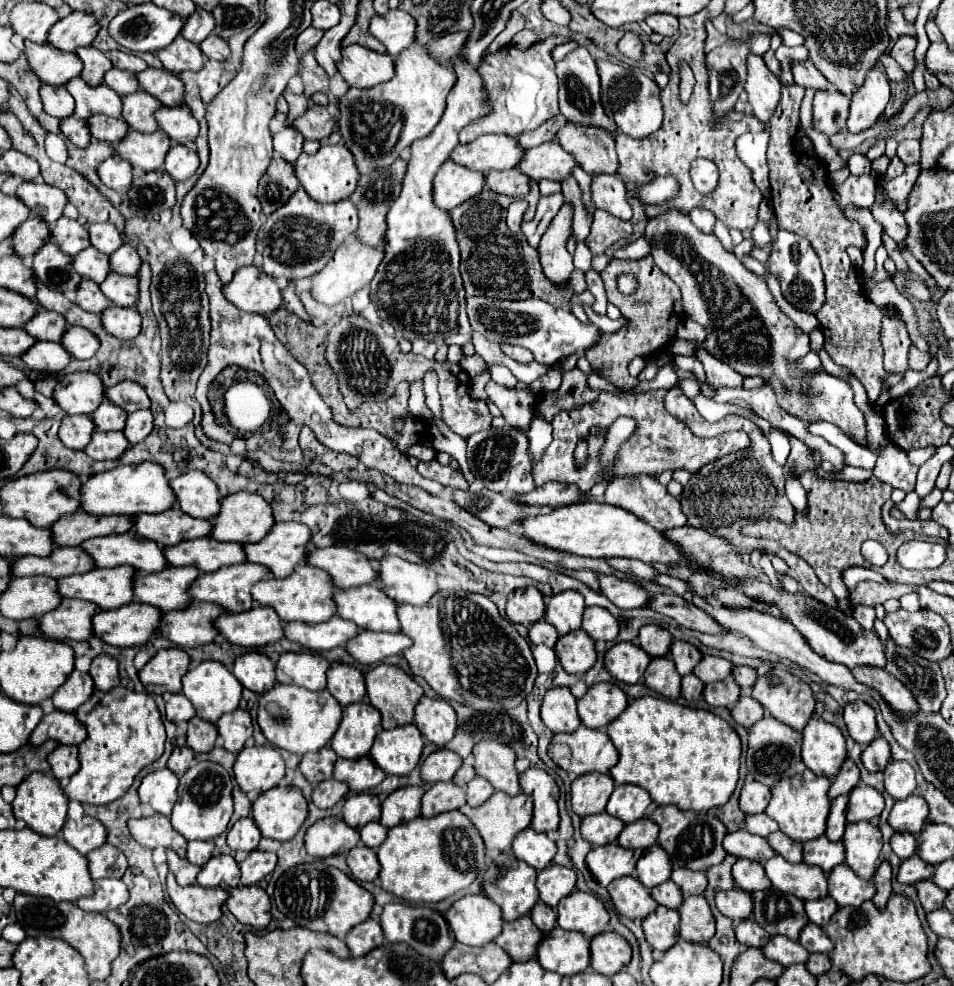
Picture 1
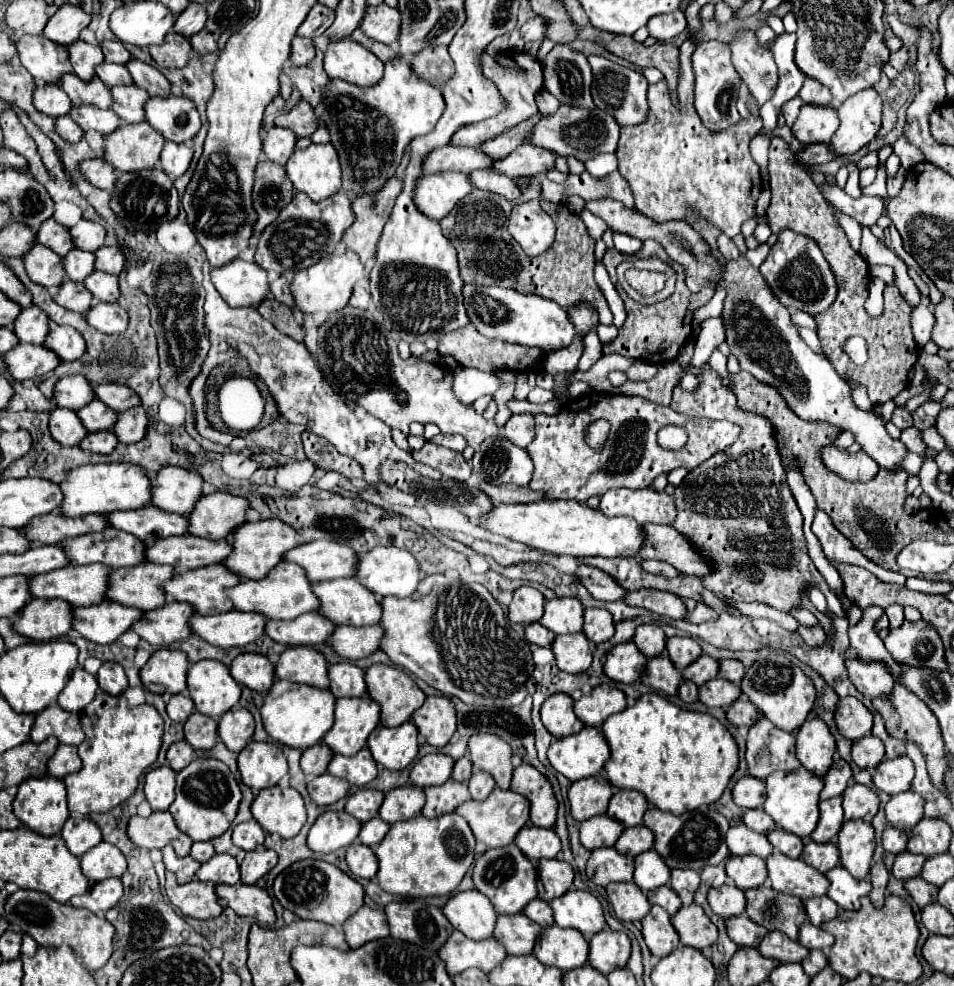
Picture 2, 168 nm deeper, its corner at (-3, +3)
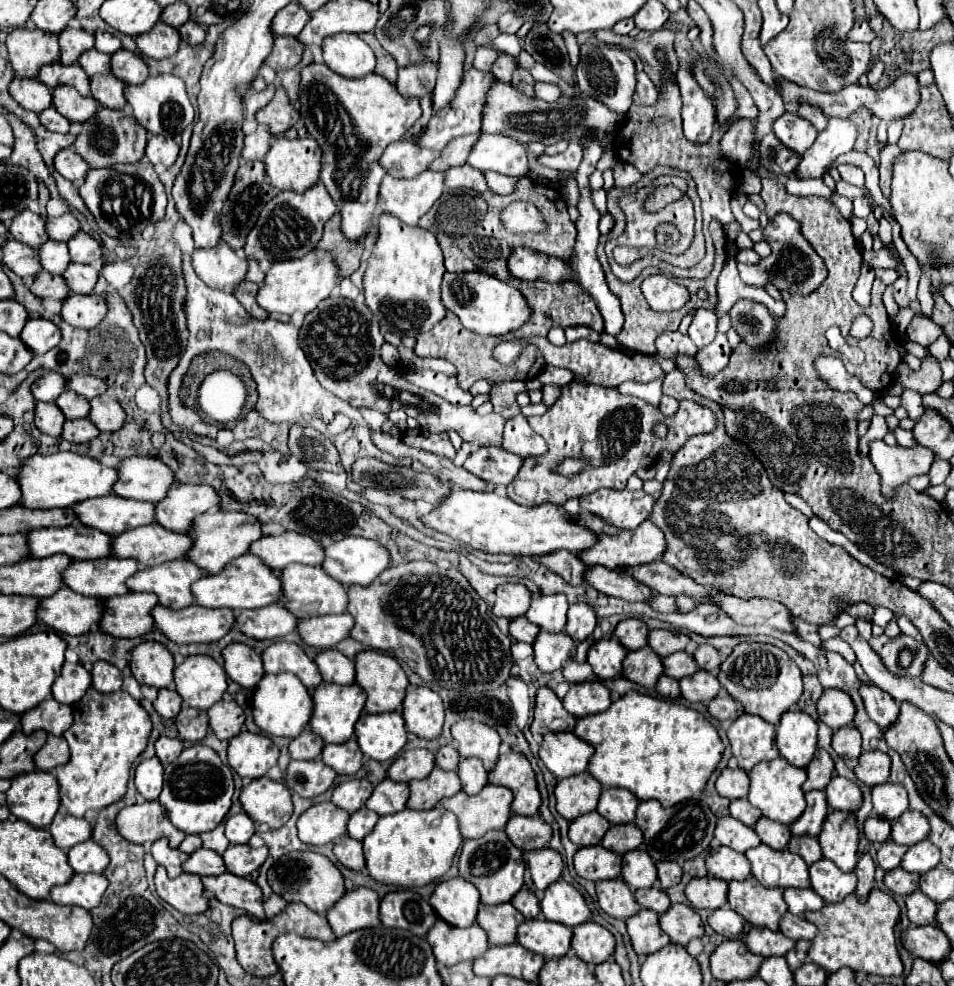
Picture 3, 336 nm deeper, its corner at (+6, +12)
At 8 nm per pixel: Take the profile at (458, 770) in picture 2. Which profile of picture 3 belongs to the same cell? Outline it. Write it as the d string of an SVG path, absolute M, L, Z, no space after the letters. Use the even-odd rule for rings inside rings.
M443 746L437 754L435 754L435 764L441 768L441 770L457 770L457 764L459 764L461 756L457 752L455 746Z

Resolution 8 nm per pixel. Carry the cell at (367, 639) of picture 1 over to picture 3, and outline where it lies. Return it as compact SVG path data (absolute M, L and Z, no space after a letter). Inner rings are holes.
M333 614L325 618L305 618L299 622L297 632L309 646L333 648L341 640L349 638L353 624L351 614Z

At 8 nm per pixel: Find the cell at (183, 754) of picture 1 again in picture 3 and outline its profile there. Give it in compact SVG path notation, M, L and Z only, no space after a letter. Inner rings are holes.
M159 736L159 740L155 742L157 748L157 758L163 764L171 764L183 750L183 742L179 738L169 738L169 736Z

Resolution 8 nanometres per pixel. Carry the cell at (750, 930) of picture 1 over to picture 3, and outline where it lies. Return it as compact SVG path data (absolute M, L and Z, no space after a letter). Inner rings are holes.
M723 906L715 912L711 912L709 916L709 926L717 932L717 934L723 934L725 938L729 940L735 940L735 938L743 938L745 934L745 924L747 920L741 918L735 910L731 910L729 906Z

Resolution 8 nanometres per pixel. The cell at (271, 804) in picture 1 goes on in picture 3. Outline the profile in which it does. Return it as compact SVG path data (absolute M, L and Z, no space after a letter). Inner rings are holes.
M267 776L257 778L257 780L251 780L241 790L239 800L241 800L243 810L249 814L249 818L253 818L255 822L267 824L269 828L281 828L291 818L291 814L293 814L293 802L291 802L289 790L281 782L275 782L275 780L267 778Z

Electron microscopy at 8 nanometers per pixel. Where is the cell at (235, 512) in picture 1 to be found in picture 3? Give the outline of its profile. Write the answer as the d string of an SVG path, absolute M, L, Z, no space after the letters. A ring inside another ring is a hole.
M179 484L171 486L165 500L161 500L155 506L155 520L167 522L161 524L167 530L183 532L187 534L193 528L193 520L201 514L205 514L211 508L219 508L221 496L215 492L215 488L201 484Z

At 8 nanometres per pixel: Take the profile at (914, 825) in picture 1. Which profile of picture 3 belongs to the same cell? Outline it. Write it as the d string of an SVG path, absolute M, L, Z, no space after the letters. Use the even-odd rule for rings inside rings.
M893 782L877 784L873 786L873 806L879 816L887 820L897 820L909 808L907 790L901 784Z

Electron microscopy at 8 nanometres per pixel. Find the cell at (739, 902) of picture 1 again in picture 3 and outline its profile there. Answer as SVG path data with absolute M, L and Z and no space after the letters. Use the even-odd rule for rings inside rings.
M705 876L705 878L693 878L685 894L693 908L705 908L705 910L717 910L727 904L727 882L721 878Z

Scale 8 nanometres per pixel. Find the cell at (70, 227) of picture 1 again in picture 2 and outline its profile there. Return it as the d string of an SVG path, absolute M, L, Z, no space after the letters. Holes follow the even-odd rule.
M46 219L46 223L42 223L42 227L38 227L36 243L42 243L44 247L52 249L60 257L66 255L74 247L68 229L58 225L54 219Z

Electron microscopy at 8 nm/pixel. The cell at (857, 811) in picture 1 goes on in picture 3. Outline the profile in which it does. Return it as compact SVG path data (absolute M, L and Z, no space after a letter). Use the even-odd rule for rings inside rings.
M835 776L829 782L829 786L825 788L825 796L833 810L845 810L851 814L855 814L863 802L859 786L843 776Z

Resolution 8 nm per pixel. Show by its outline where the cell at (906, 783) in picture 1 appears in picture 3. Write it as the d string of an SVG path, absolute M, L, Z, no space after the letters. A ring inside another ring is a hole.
M863 752L855 764L857 778L867 786L885 784L891 774L891 758L885 752Z

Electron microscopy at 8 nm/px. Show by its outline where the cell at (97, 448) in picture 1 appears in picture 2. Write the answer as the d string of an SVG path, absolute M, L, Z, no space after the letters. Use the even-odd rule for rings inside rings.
M96 431L96 433L88 433L82 439L80 449L92 451L92 453L112 453L116 445L118 445L118 439L114 431Z

